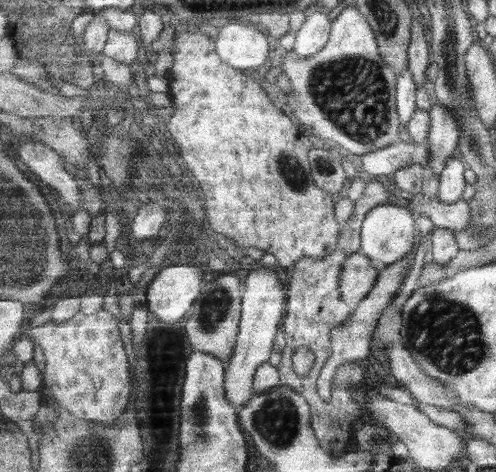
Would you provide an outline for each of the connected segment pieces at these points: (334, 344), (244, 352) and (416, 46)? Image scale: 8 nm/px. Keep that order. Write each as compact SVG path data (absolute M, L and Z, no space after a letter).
M413 254L407 255L404 259L398 260L396 263L381 266L380 275L376 280L375 286L372 291L356 306L354 307L350 317L337 325L332 330L331 337L331 356L327 360L327 364L321 368L321 374L317 378L317 392L319 396L325 401L329 401L331 398L332 379L337 369L345 363L362 362L369 357L369 342L373 338L373 332L379 324L379 318L383 314L383 310L393 302L393 299L397 296L401 284L403 284L405 271L408 270L407 264L411 260Z
M262 265L250 269L243 283L242 317L240 334L231 360L226 364L225 389L229 403L239 409L245 407L253 395L253 379L261 365L273 354L278 331L283 326L288 308L288 292L272 267Z
M416 13L412 26L413 36L408 50L410 58L409 70L412 72L418 86L423 86L427 80L427 68L431 64L430 43L425 38L426 27Z

